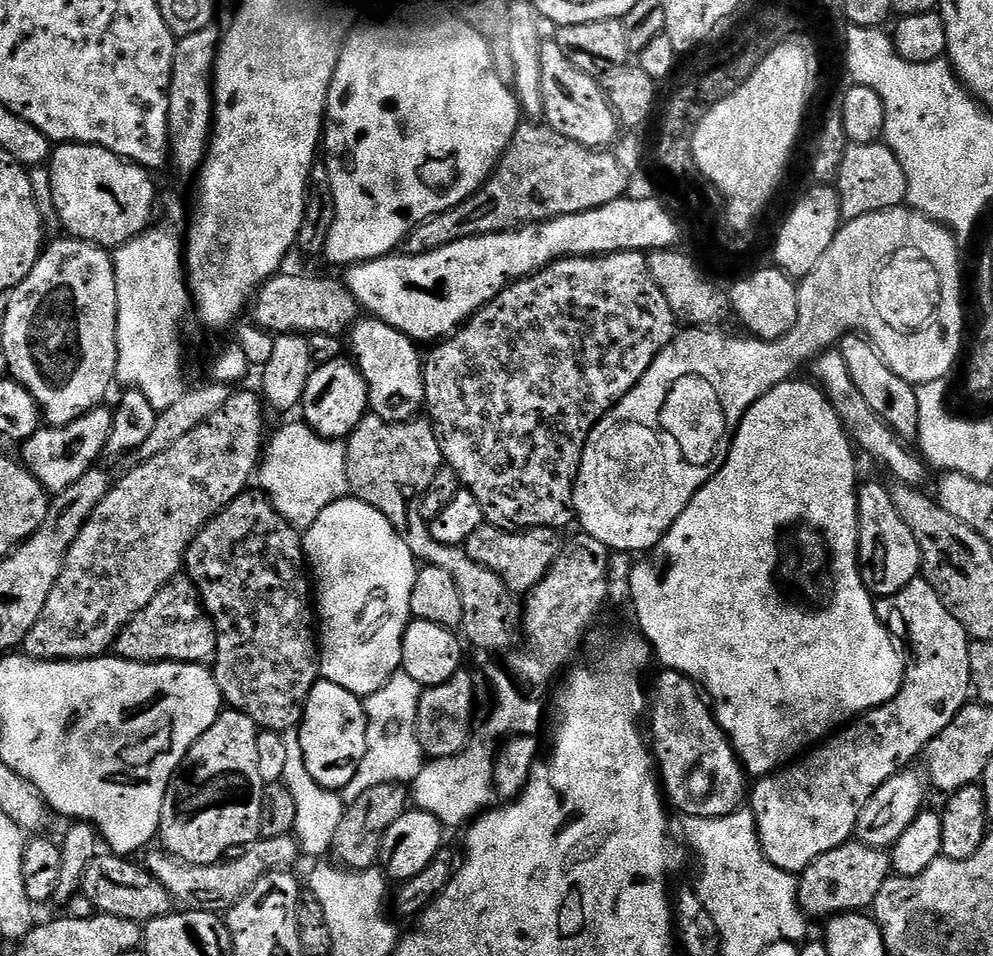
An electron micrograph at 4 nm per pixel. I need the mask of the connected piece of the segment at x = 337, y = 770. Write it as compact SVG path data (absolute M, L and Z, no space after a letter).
M323 678L317 680L304 704L304 719L298 729L298 738L302 742L302 754L306 758L310 778L324 788L343 790L354 774L358 774L360 759L368 752L368 715L364 712L364 700L350 694L350 690L342 690L342 686L334 686L334 682Z

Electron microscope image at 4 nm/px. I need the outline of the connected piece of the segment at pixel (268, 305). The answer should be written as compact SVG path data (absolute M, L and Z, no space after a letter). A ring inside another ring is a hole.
M277 274L257 291L251 318L268 334L330 334L343 337L361 319L355 296L339 279L311 280L308 276ZM256 304L256 309L255 308Z

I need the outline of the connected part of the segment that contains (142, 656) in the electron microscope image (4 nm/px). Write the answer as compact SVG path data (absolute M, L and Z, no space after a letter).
M181 574L120 631L114 648L123 659L133 660L135 664L207 665L216 659L216 627L200 602L194 582Z

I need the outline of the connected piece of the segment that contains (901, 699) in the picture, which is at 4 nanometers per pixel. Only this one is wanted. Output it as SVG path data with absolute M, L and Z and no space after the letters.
M917 578L898 594L879 597L876 600L876 613L888 629L889 636L906 649L904 684L900 693L882 707L864 713L835 734L829 735L803 758L773 772L771 776L757 779L756 788L754 784L751 789L750 811L756 816L756 829L760 835L764 857L783 872L805 872L815 860L822 858L822 854L830 854L830 850L849 843L855 837L866 802L870 802L872 795L891 776L905 771L911 765L908 763L915 756L917 759L928 743L938 738L938 734L942 734L942 730L946 730L946 726L950 726L950 722L954 722L965 704L969 703L972 688L968 653L970 637L943 605L942 598L927 580Z

